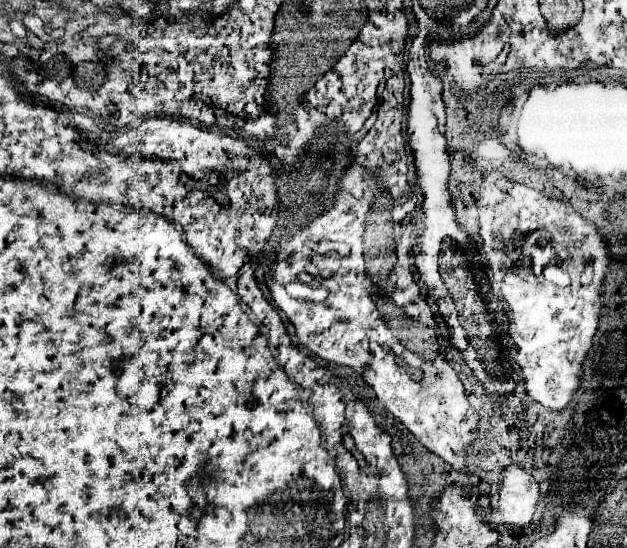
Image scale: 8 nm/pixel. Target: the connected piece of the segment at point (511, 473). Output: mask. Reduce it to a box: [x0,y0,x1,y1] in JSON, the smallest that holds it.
[493,465,539,527]

